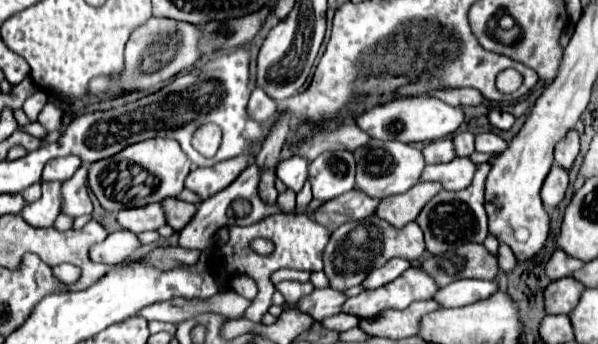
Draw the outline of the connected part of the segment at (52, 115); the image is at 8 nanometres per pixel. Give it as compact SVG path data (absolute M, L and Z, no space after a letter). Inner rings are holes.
M47 103L47 105L43 107L43 111L39 113L37 121L39 121L43 127L47 127L47 131L51 133L51 131L55 131L55 129L61 129L61 125L63 125L63 111L57 109L55 105Z

